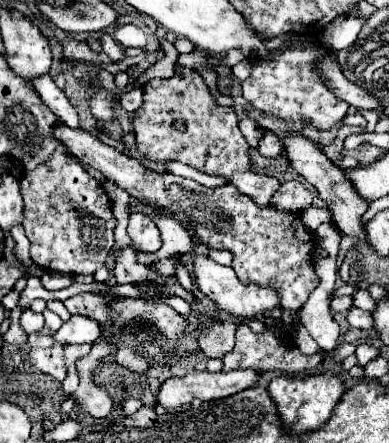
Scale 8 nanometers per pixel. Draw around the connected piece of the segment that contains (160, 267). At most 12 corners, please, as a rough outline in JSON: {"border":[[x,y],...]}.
{"border":[[164,258],[152,264],[162,278],[176,278],[180,258]]}

